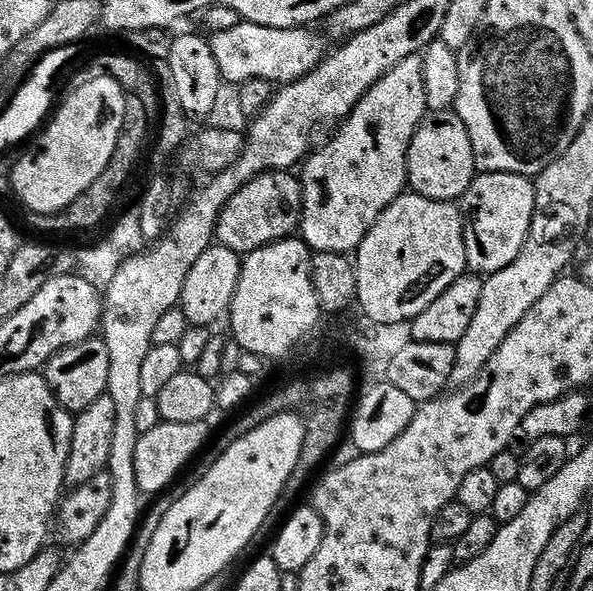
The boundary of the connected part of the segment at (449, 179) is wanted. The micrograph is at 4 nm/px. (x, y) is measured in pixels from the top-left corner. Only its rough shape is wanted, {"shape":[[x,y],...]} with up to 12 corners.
{"shape":[[454,111],[428,116],[407,156],[410,192],[458,202],[477,176]]}

